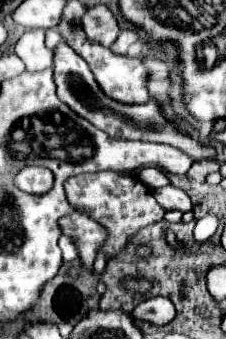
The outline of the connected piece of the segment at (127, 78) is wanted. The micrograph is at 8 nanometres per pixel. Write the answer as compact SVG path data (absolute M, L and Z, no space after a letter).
M77 33L77 37L73 37L73 47L75 53L79 53L89 69L93 71L101 91L109 97L115 99L119 103L127 103L127 105L137 105L137 103L145 103L149 99L149 91L147 91L147 69L143 67L139 57L125 57L125 55L115 55L111 53L111 49L101 47L97 43L89 43L85 41L85 33Z

